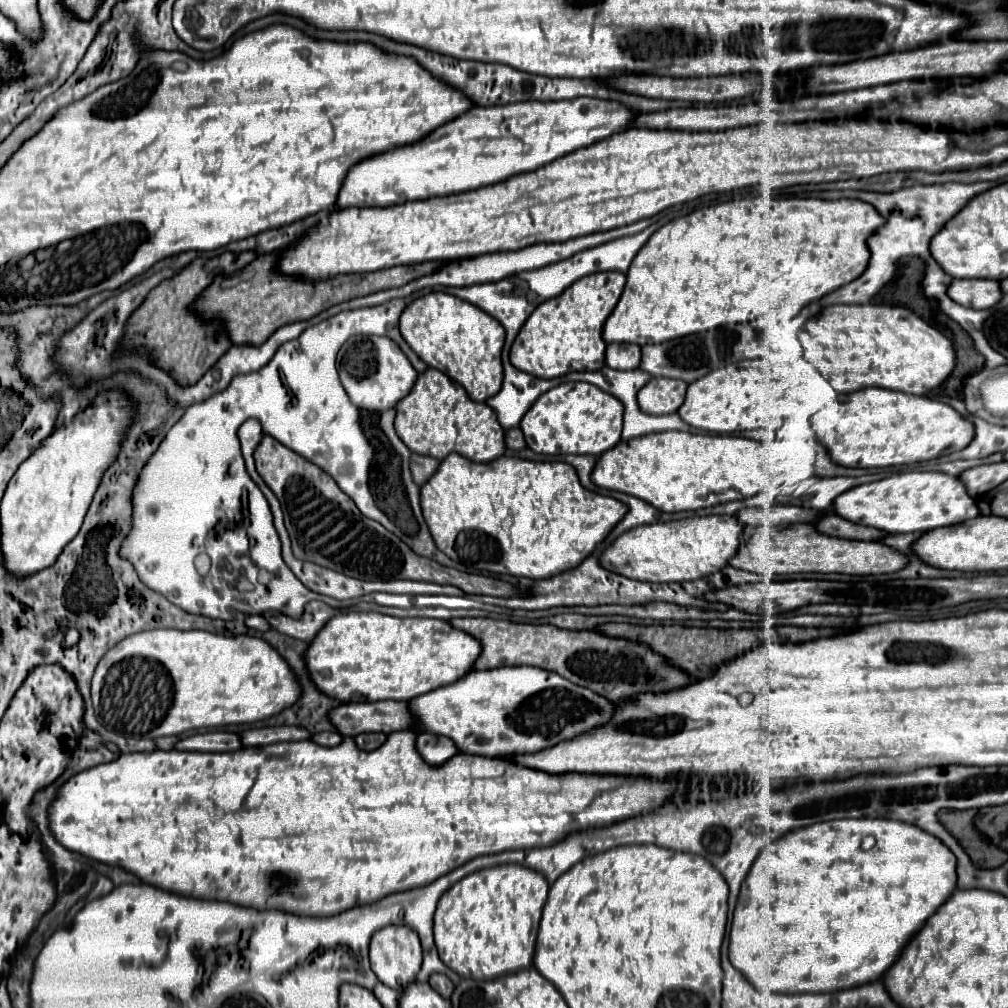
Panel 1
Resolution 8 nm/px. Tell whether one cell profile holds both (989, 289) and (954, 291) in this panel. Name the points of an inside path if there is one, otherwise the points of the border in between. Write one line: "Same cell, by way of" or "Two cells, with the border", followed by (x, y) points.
Same cell, by way of (973, 290)

